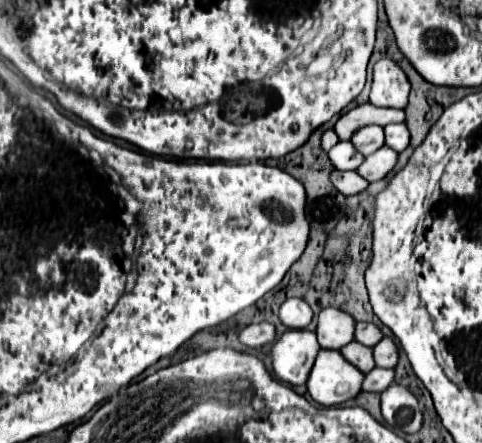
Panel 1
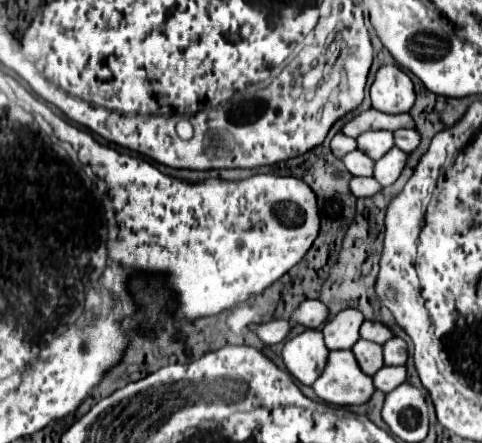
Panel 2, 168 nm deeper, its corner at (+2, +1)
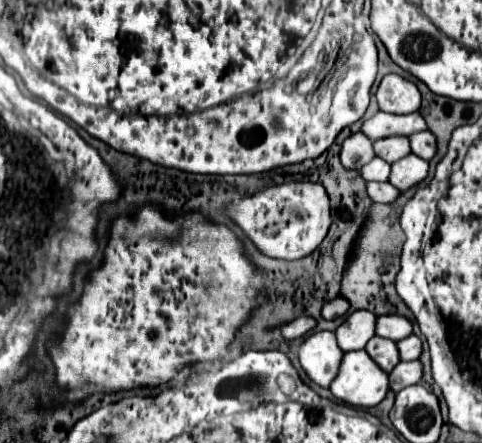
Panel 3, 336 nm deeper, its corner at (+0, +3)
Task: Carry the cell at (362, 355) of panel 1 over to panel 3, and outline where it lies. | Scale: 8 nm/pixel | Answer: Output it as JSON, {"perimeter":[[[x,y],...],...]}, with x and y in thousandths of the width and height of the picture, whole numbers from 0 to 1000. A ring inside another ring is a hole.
{"perimeter":[[[772,761],[755,788],[759,788],[759,797],[772,806],[772,815],[776,815],[780,824],[788,824],[793,837],[801,837],[801,842],[809,842],[809,837],[817,833],[817,824],[830,815],[830,806],[826,806],[826,783],[822,783],[822,774],[809,770],[809,765]]]}

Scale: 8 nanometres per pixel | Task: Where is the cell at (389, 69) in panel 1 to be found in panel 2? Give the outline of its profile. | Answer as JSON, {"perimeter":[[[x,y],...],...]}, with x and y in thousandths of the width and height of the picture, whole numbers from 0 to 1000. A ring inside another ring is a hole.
{"perimeter":[[[797,147],[784,156],[768,196],[772,242],[793,255],[846,255],[859,237],[859,192],[851,174],[822,147]]]}

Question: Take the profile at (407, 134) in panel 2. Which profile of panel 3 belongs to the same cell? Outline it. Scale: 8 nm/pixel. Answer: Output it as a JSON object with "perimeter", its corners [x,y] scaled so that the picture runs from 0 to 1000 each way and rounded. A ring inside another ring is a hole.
{"perimeter":[[[871,296],[871,300],[855,300],[851,309],[851,327],[855,327],[855,345],[892,363],[905,345],[905,309],[892,296]]]}

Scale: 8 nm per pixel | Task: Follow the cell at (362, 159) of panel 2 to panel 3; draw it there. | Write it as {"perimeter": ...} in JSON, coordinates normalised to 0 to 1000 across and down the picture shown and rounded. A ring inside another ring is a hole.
{"perimeter":[[[776,354],[776,363],[759,368],[759,372],[747,381],[747,395],[751,395],[759,409],[801,409],[805,395],[809,395],[809,368],[793,363],[788,354]]]}

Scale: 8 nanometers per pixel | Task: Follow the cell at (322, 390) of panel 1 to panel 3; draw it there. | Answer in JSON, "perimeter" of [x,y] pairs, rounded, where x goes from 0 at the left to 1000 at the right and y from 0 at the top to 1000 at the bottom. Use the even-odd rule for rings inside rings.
{"perimeter":[[[722,792],[710,806],[701,847],[685,865],[697,901],[734,919],[776,919],[805,883],[805,847],[763,806],[759,792]]]}

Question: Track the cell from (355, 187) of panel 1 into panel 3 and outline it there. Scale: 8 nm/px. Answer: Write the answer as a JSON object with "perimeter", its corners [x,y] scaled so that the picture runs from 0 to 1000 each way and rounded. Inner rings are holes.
{"perimeter":[[[763,409],[759,431],[763,431],[763,445],[780,458],[813,458],[830,440],[830,431],[822,422],[813,422],[805,409],[797,409],[797,413]]]}

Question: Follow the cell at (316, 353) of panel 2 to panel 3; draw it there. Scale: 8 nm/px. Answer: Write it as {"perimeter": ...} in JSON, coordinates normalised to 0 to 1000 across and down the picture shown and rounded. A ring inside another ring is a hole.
{"perimeter":[[[656,747],[631,765],[618,788],[618,810],[635,847],[664,874],[680,874],[697,851],[710,815],[710,788],[697,779],[689,747]]]}

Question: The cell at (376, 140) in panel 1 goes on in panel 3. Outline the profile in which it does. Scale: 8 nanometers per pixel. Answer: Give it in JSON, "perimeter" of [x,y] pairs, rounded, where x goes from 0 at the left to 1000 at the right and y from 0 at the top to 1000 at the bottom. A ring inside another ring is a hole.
{"perimeter":[[[826,305],[772,318],[772,327],[776,327],[776,345],[780,345],[788,359],[805,363],[805,368],[817,368],[817,363],[826,363],[830,354],[842,354],[846,345],[855,345],[851,318],[846,318],[842,309],[826,309]]]}

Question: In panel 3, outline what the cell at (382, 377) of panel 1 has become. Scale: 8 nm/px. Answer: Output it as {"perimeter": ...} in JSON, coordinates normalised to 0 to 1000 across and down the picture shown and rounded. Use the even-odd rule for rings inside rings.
{"perimeter":[[[851,815],[851,819],[826,819],[817,837],[809,837],[809,878],[817,887],[826,887],[830,878],[846,874],[846,869],[859,869],[871,860],[876,851],[876,824],[871,815]]]}

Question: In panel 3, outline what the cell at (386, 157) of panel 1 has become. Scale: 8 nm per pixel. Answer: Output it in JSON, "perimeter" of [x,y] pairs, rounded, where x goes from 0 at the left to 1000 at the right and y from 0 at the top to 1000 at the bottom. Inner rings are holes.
{"perimeter":[[[859,345],[826,359],[813,368],[813,386],[809,386],[809,413],[830,427],[842,431],[855,418],[863,418],[867,409],[876,409],[888,395],[888,368],[876,363],[871,354],[863,354]]]}

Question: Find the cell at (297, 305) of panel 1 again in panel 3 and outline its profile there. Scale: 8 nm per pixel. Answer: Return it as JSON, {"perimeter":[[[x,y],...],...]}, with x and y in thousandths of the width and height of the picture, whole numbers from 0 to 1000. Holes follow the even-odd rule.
{"perimeter":[[[697,670],[697,675],[680,679],[680,684],[672,684],[664,711],[668,711],[672,720],[693,720],[693,716],[714,711],[714,707],[722,702],[722,693],[726,693],[726,684],[722,684],[714,670]]]}

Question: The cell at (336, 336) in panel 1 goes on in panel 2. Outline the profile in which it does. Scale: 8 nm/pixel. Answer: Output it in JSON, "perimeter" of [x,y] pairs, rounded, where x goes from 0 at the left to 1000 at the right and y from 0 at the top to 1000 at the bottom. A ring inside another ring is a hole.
{"perimeter":[[[743,698],[705,702],[693,720],[685,720],[668,752],[676,783],[689,788],[730,788],[734,774],[747,765],[747,734],[755,729],[755,711]]]}

